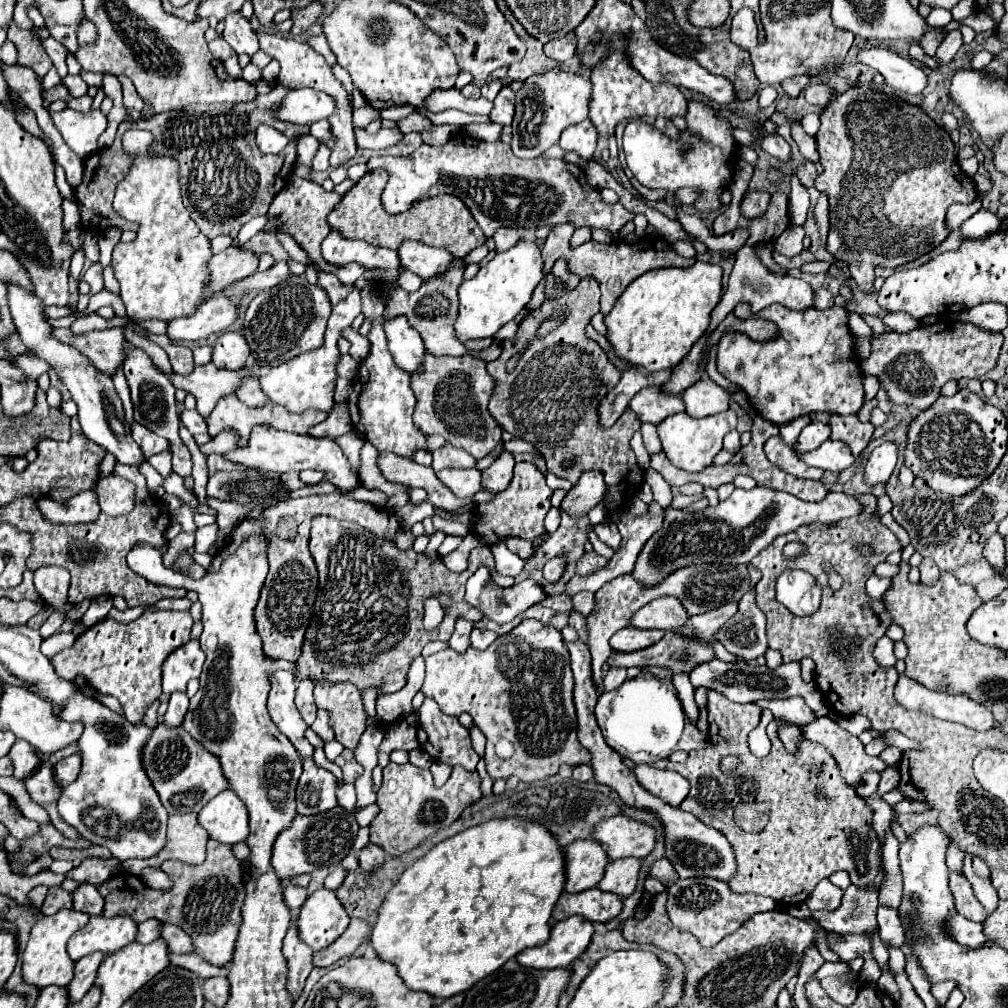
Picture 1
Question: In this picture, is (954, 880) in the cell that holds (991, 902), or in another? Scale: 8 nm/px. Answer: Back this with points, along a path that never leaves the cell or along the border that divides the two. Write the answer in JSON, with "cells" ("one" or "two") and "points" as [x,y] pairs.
{"cells":"two","points":[[964,875],[966,879],[968,879],[968,881],[972,884],[977,899],[981,902],[981,905],[983,905],[986,914],[989,917]]}

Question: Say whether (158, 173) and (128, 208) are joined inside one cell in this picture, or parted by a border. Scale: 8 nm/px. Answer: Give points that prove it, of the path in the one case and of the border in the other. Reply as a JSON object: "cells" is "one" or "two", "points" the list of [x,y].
{"cells":"one","points":[[145,192]]}

